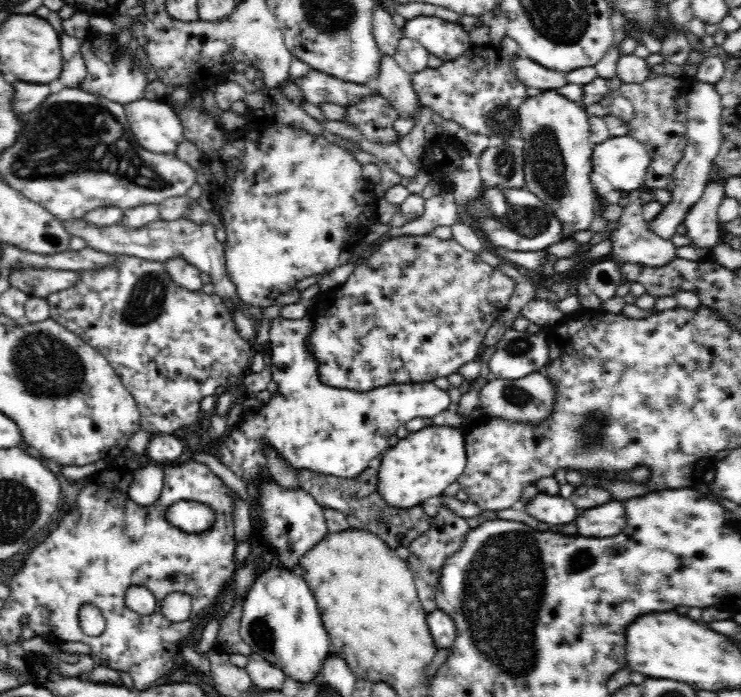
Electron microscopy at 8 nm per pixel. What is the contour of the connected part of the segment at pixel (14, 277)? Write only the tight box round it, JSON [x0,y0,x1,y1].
[10,268,78,298]

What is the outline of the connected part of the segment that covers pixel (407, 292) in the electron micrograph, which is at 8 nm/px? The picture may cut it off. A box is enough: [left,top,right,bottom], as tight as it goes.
[306,234,514,392]

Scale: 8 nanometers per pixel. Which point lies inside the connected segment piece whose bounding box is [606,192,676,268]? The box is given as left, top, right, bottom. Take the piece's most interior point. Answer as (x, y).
(633, 242)

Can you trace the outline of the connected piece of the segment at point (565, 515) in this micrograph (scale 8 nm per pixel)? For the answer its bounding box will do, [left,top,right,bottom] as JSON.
[522,494,578,524]

